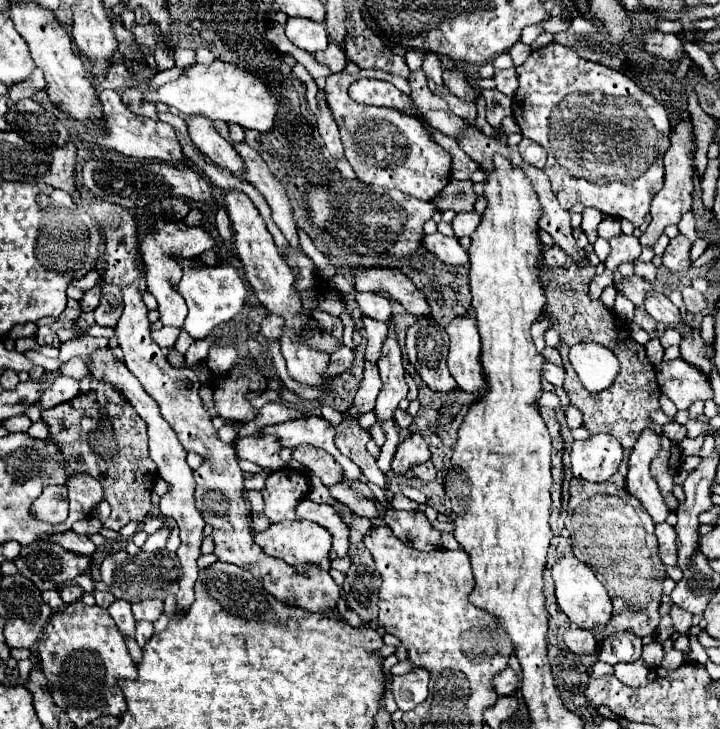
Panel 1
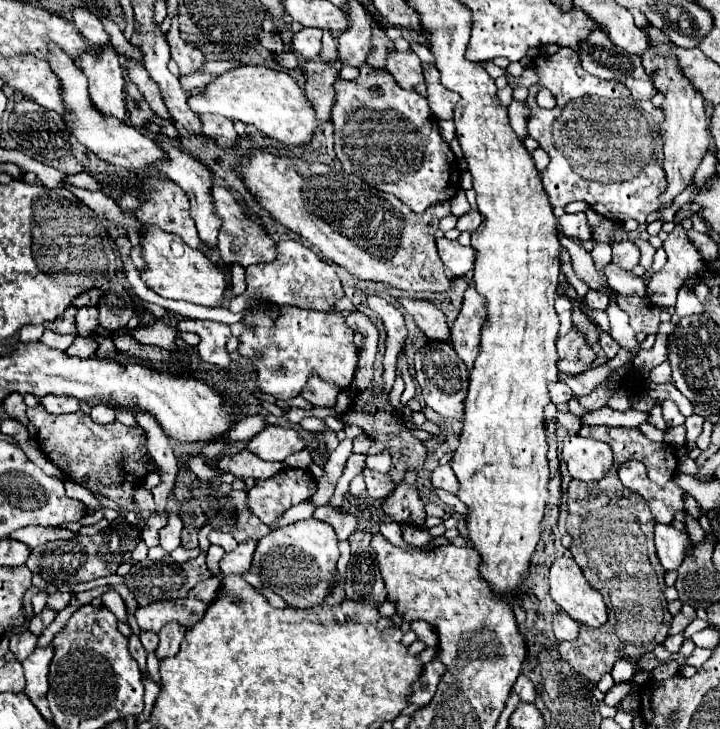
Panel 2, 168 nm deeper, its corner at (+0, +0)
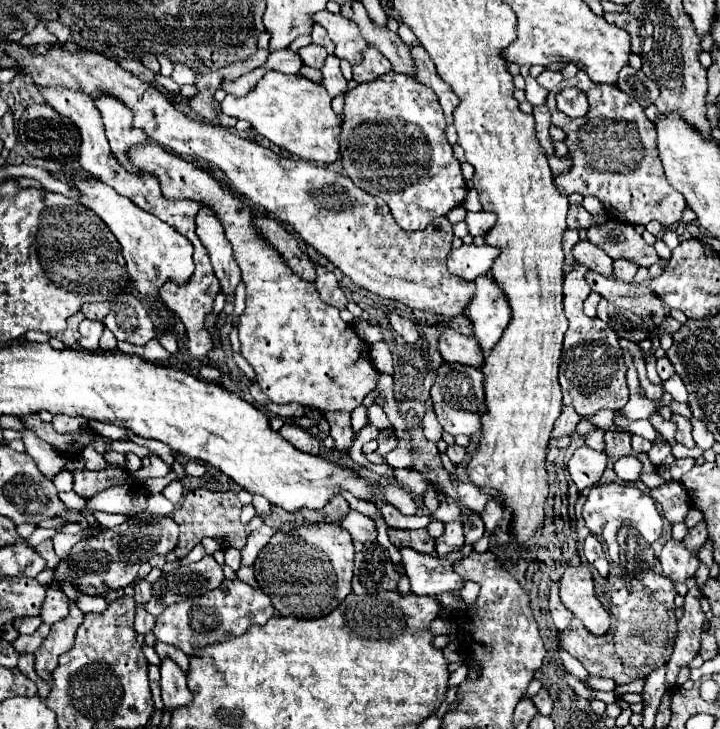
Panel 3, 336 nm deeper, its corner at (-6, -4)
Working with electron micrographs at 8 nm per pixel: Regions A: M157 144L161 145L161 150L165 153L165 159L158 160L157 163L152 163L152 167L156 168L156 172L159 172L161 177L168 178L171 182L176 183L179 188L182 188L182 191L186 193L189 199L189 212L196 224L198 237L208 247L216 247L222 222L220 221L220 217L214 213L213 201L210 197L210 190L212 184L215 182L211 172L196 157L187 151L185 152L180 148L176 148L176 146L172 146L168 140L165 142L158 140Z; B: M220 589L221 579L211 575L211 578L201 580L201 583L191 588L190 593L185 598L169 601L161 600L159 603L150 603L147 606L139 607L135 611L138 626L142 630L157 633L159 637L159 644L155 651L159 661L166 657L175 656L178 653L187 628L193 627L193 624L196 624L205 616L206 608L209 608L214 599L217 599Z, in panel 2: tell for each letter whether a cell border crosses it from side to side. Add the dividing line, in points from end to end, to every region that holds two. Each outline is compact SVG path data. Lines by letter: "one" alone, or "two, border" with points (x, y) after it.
A: one
B: two, border (187, 627), (180, 622), (172, 620), (156, 632)

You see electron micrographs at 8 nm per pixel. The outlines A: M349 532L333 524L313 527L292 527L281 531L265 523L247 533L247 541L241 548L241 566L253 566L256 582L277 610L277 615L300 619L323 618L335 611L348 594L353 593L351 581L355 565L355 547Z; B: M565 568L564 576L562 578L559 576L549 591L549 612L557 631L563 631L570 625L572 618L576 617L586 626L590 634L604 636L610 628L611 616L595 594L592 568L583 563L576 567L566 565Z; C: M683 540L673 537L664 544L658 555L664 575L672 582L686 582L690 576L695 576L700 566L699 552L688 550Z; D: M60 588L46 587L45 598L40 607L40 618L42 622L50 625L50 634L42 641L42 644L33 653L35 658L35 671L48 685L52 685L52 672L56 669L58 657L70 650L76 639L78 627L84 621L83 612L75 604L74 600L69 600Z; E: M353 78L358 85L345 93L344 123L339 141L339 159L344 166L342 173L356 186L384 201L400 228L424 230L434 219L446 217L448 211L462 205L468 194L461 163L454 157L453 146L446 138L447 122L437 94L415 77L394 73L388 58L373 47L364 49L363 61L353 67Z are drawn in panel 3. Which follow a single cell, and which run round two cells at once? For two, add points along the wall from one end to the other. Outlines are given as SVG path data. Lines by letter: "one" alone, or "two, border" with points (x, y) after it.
A: two, border (279, 530), (259, 550), (253, 565)
B: two, border (558, 580), (559, 598), (572, 612), (574, 617)
C: one
D: two, border (69, 600), (67, 615), (50, 625)
E: two, border (391, 71), (379, 78), (358, 84)

